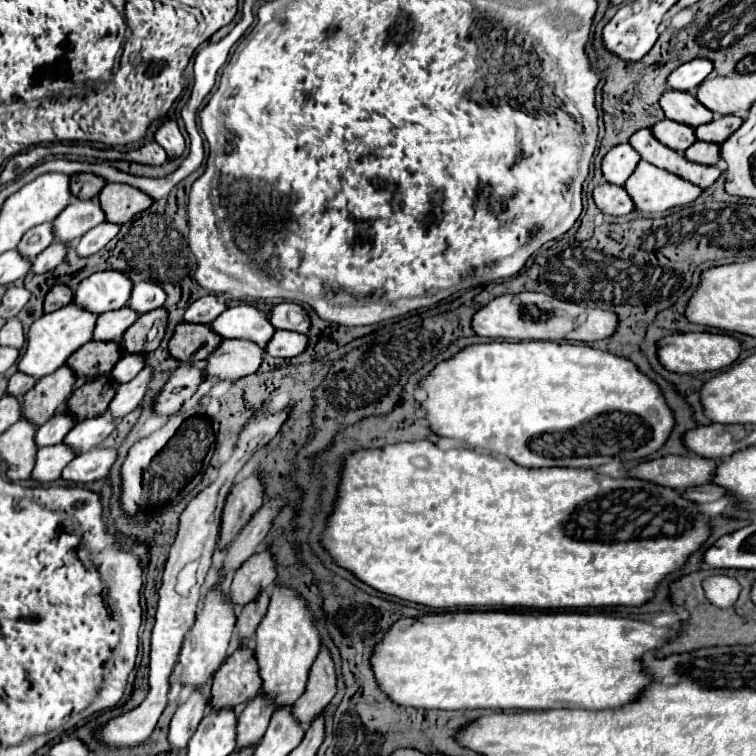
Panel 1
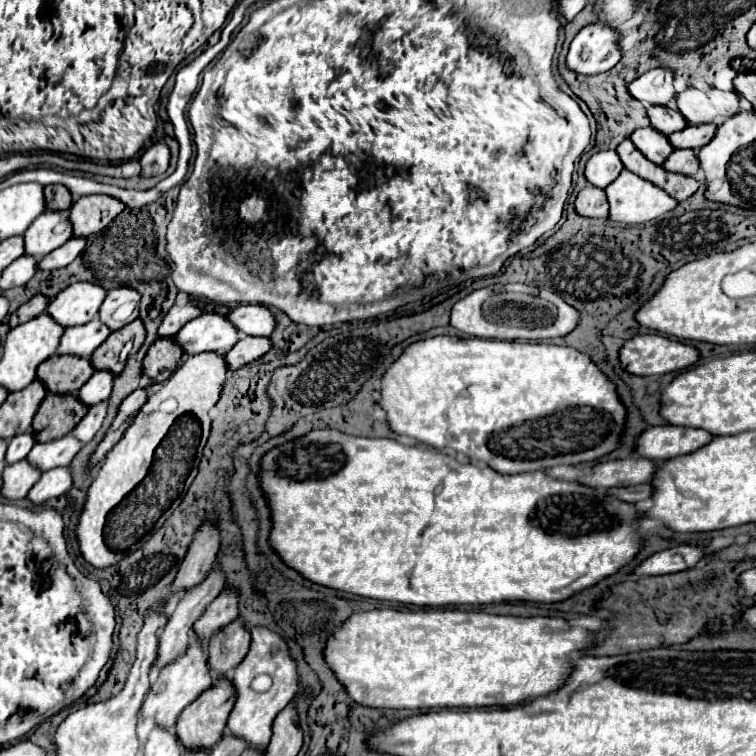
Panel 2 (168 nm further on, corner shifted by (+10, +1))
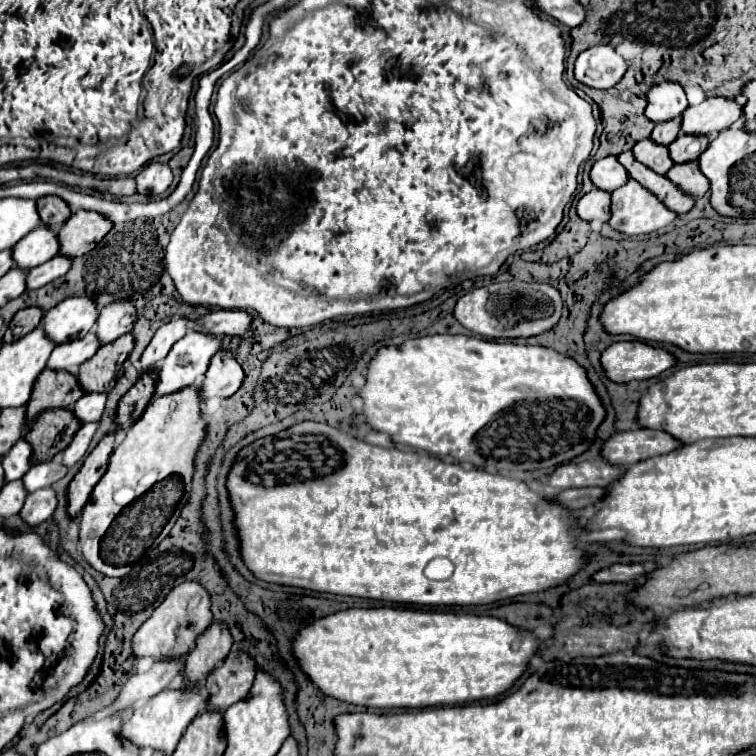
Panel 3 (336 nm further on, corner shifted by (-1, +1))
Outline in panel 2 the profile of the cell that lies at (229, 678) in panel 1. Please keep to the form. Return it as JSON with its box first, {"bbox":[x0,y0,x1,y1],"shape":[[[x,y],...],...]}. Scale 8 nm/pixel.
{"bbox":[177,679,233,747],"shape":[[[217,679],[209,691],[203,691],[199,699],[195,699],[177,719],[177,735],[179,741],[187,747],[213,747],[225,733],[225,719],[229,717],[229,711],[233,709],[233,683],[231,679]]]}

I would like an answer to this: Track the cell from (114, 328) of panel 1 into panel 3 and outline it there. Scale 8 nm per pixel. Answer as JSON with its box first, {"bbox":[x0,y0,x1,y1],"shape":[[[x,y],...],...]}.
{"bbox":[48,333,98,375],"shape":[[[88,333],[82,339],[74,339],[68,343],[62,343],[54,347],[50,359],[48,359],[48,369],[52,371],[68,371],[72,375],[78,373],[78,367],[90,359],[98,351],[98,339],[94,333]]]}

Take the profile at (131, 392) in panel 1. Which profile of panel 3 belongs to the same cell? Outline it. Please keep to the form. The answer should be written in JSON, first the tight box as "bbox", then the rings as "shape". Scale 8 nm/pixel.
{"bbox":[60,423,98,467],"shape":[[[88,423],[76,431],[72,443],[60,453],[60,461],[64,463],[64,467],[72,467],[76,461],[80,461],[86,455],[96,429],[98,429],[98,423]]]}

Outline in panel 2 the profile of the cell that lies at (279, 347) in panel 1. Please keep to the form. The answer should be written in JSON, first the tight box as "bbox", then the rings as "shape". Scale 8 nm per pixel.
{"bbox":[225,337,273,371],"shape":[[[241,337],[239,343],[225,353],[225,361],[229,365],[229,371],[237,369],[243,363],[251,363],[261,359],[273,349],[273,341],[269,337]]]}

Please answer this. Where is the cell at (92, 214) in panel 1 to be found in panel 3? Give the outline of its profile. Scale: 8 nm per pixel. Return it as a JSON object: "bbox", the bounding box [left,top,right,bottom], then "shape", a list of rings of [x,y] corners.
{"bbox":[12,225,60,271],"shape":[[[40,225],[38,229],[30,231],[16,247],[12,247],[12,259],[18,269],[28,271],[32,267],[38,267],[46,263],[48,259],[56,257],[60,245],[58,245],[58,227],[46,227]]]}

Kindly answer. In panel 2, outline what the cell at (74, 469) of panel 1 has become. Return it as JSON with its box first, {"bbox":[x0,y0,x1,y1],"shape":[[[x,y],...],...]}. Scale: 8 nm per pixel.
{"bbox":[29,467,73,503],"shape":[[[55,467],[53,471],[45,471],[41,479],[29,491],[29,499],[33,503],[45,503],[53,497],[65,495],[73,485],[71,467]]]}

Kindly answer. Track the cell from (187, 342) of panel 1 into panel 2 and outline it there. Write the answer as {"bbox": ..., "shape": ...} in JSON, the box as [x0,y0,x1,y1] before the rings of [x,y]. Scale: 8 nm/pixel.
{"bbox":[143,337,183,383],"shape":[[[175,337],[169,339],[155,339],[155,343],[149,347],[145,359],[143,359],[143,369],[145,375],[149,375],[155,383],[169,379],[169,375],[173,375],[173,371],[179,367],[183,355],[181,355],[181,347],[177,347],[177,343],[173,343]]]}

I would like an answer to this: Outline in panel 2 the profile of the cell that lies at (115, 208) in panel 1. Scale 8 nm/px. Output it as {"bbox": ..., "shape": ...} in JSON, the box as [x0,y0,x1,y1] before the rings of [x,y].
{"bbox":[71,195,125,237],"shape":[[[85,195],[79,197],[71,207],[71,223],[75,235],[89,237],[101,229],[105,229],[125,205],[109,195]]]}

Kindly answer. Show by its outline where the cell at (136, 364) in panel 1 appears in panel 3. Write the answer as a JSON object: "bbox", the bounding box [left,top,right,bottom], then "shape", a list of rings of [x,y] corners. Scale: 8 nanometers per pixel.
{"bbox":[74,393,106,425],"shape":[[[90,393],[90,395],[82,395],[76,403],[74,403],[74,417],[86,425],[86,423],[96,423],[102,417],[106,405],[106,395],[104,393]]]}

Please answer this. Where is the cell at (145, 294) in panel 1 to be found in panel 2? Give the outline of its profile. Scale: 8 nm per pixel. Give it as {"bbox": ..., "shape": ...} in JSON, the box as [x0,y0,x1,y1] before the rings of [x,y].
{"bbox":[99,287,141,331],"shape":[[[131,287],[111,289],[99,309],[99,319],[111,331],[121,329],[123,325],[139,317],[139,301],[141,301],[141,293]]]}

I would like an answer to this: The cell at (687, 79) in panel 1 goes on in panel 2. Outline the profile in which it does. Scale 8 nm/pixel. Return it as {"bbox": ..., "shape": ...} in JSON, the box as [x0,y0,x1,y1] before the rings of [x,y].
{"bbox":[629,69,675,105],"shape":[[[653,69],[647,71],[645,75],[637,77],[631,85],[629,91],[635,99],[651,105],[669,105],[675,97],[673,89],[673,71],[669,69]]]}

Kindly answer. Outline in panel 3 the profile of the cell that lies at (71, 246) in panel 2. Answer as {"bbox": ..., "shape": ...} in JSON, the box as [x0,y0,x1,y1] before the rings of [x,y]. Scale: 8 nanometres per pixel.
{"bbox":[26,255,72,291],"shape":[[[60,255],[52,257],[48,263],[44,263],[40,267],[34,267],[32,271],[26,273],[26,289],[30,289],[30,291],[40,289],[46,283],[66,275],[70,265],[72,265],[72,259],[68,259],[68,257],[60,257]]]}

